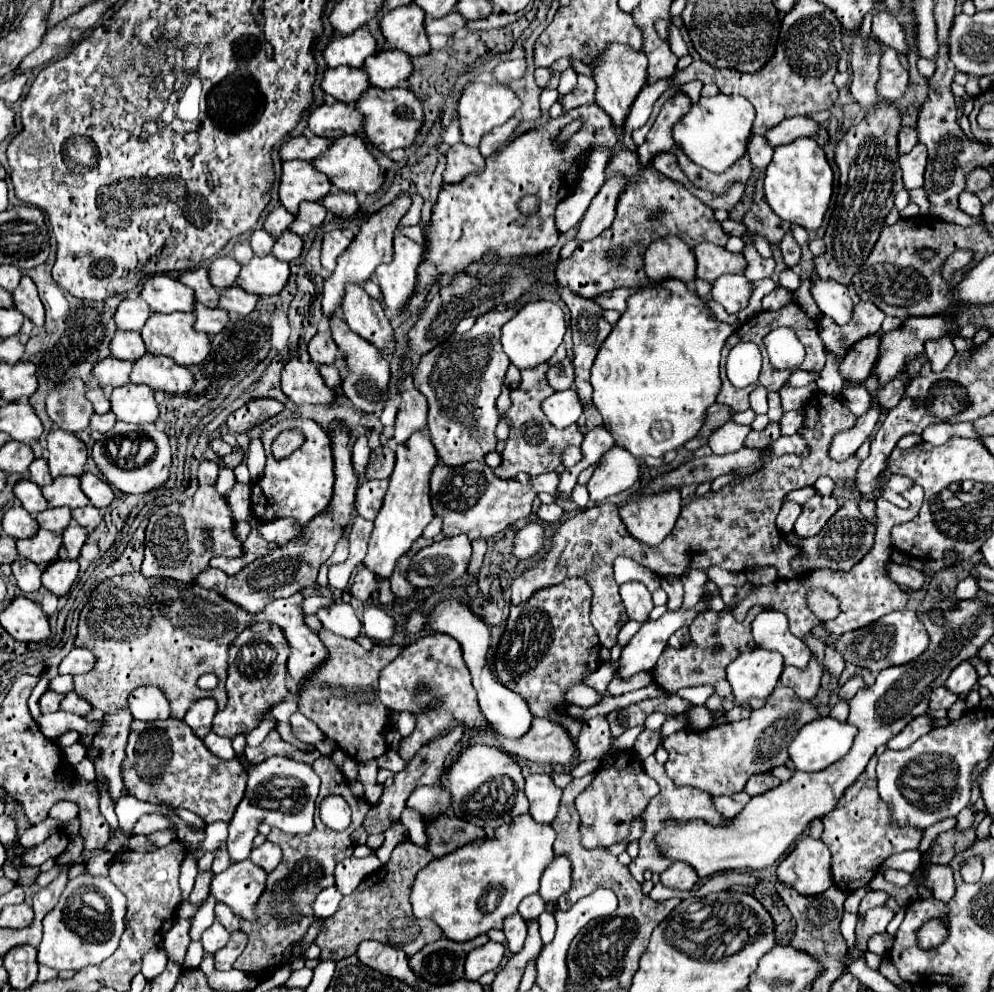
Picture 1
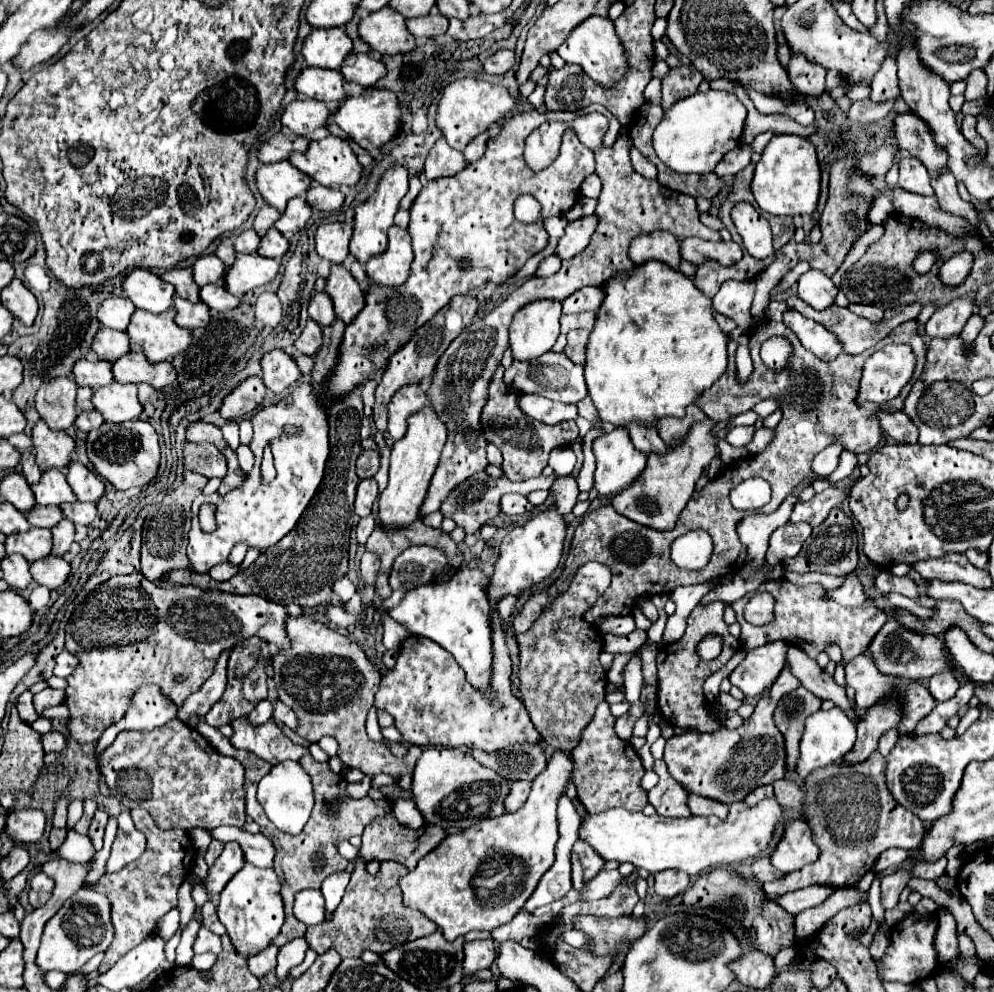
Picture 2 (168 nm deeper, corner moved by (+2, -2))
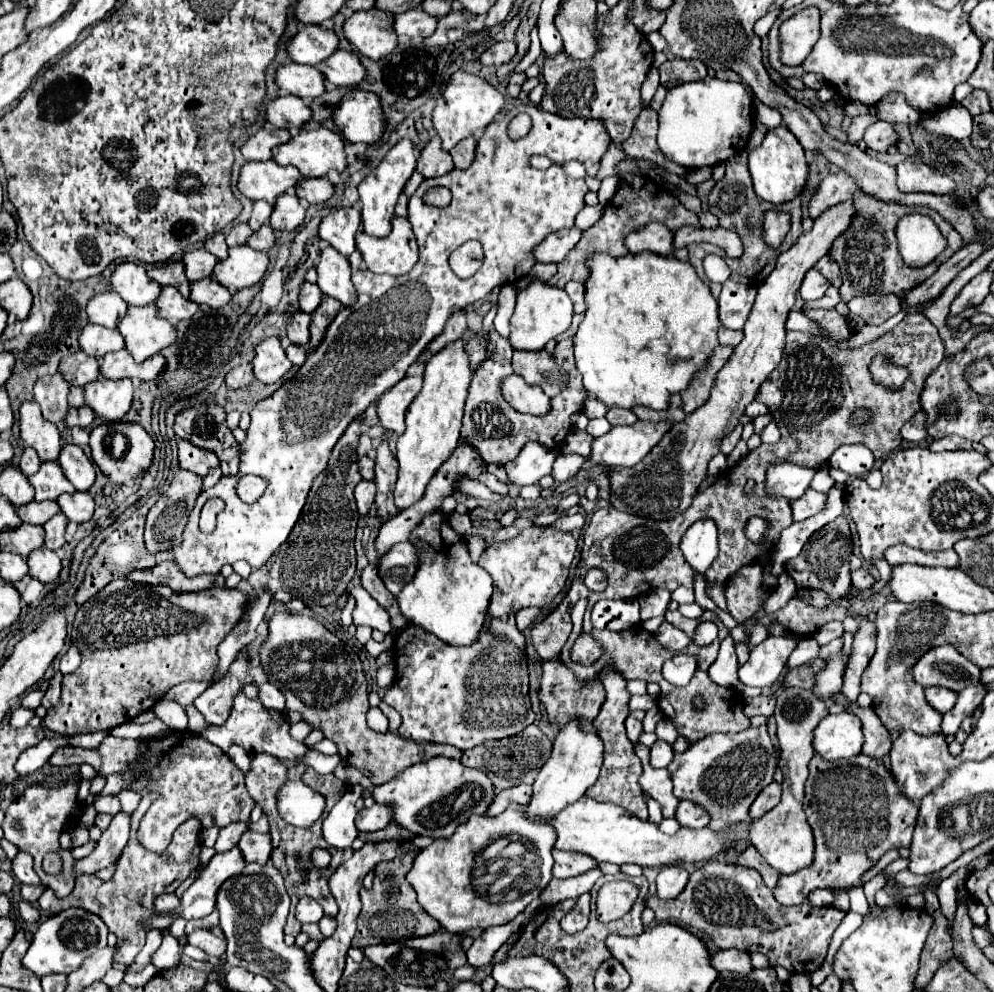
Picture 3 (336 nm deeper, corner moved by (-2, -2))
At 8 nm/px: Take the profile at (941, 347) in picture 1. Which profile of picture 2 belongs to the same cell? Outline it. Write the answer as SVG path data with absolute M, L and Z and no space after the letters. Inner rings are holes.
M953 299L949 305L937 309L933 317L925 323L925 333L931 339L951 339L961 333L967 319L973 313L973 301L967 299Z

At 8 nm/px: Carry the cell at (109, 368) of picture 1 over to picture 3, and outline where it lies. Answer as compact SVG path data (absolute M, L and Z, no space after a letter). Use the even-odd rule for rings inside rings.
M77 351L61 359L59 373L63 375L63 379L67 379L69 385L83 387L99 377L99 361L95 357L83 355L83 351Z

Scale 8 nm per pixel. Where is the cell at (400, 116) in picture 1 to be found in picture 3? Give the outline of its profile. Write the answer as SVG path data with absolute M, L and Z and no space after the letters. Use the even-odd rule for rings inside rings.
M361 89L347 91L333 111L333 123L351 143L379 141L385 129L379 97Z

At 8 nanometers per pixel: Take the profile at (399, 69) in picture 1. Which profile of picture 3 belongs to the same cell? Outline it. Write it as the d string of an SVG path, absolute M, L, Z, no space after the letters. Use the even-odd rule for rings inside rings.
M335 51L327 63L319 67L325 79L337 87L357 87L365 79L365 67L351 51Z

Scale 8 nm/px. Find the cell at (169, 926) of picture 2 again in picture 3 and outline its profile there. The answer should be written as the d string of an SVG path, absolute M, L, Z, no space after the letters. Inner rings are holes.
M163 935L161 947L153 953L151 963L158 971L167 970L179 965L181 961L181 945L173 935Z

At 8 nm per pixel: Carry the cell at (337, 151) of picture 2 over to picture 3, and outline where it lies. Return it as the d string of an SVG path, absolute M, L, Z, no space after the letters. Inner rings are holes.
M315 127L315 129L299 129L297 135L293 135L287 143L275 147L271 161L281 165L293 165L299 169L303 177L323 177L329 169L345 171L347 159L343 151L343 139L339 133L327 129L327 127Z

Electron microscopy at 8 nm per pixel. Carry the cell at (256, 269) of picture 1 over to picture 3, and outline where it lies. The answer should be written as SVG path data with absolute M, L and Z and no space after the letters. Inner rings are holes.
M233 247L229 249L229 257L215 265L215 279L225 285L231 293L251 287L259 283L267 271L269 257L263 251L255 251L251 247Z

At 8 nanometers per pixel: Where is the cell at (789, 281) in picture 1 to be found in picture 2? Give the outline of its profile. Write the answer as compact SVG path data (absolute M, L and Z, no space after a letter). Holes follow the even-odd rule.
M789 295L787 305L793 307L795 311L799 311L803 317L809 317L809 319L817 321L817 323L821 323L825 329L829 329L831 333L835 333L837 339L839 339L841 345L843 345L843 353L847 353L847 355L861 355L863 351L867 351L869 347L873 347L877 341L885 339L897 325L901 325L901 323L905 323L905 321L909 321L909 319L915 319L915 317L919 315L919 311L921 311L921 305L919 305L919 303L913 303L913 305L907 305L907 307L895 307L895 309L891 309L891 311L885 311L885 317L883 317L879 323L871 323L871 321L867 321L867 319L857 317L857 315L851 313L847 307L837 307L837 305L833 305L833 307L829 307L829 309L825 309L825 311L815 311L815 309L811 309L809 305L805 305L803 299L799 299L797 295Z

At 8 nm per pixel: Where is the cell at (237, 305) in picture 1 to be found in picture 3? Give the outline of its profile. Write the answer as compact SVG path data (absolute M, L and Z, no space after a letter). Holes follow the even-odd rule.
M215 277L191 281L189 287L191 287L189 299L197 305L209 305L209 307L217 309L217 307L227 305L231 299L231 293L227 291L227 287L215 283Z

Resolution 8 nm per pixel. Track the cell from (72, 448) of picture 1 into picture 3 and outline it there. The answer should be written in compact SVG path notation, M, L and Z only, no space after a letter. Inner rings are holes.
M25 401L19 407L19 429L25 445L33 447L41 461L57 459L61 451L59 429L45 421L35 401Z

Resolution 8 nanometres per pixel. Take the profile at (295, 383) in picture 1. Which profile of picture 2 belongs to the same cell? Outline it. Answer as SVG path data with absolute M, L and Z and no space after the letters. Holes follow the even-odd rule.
M275 349L261 359L263 367L263 383L273 393L283 393L287 387L293 387L303 377L295 359L289 357L285 351Z

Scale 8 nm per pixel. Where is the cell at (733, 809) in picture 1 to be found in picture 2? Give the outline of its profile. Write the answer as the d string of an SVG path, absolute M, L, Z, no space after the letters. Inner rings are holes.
M689 795L689 809L693 815L701 815L701 817L717 815L719 819L725 819L729 813L729 807L725 803L719 803L715 799L707 799L701 795Z

